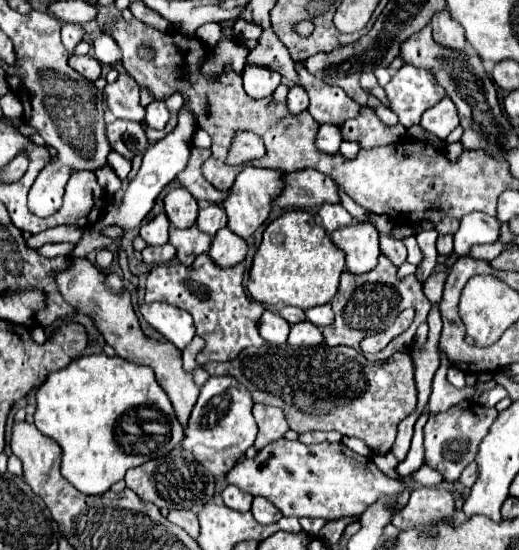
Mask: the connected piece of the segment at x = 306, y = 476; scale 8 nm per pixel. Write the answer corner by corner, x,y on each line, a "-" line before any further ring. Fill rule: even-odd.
286,438
268,444
254,458
238,462
226,478
230,484
252,496
270,498
270,502
278,506
284,516
320,516
324,520
362,514
378,498
386,494
396,496
404,488
400,482
386,478
376,468
372,458
358,456
342,444
322,442
306,446
298,440
290,442

